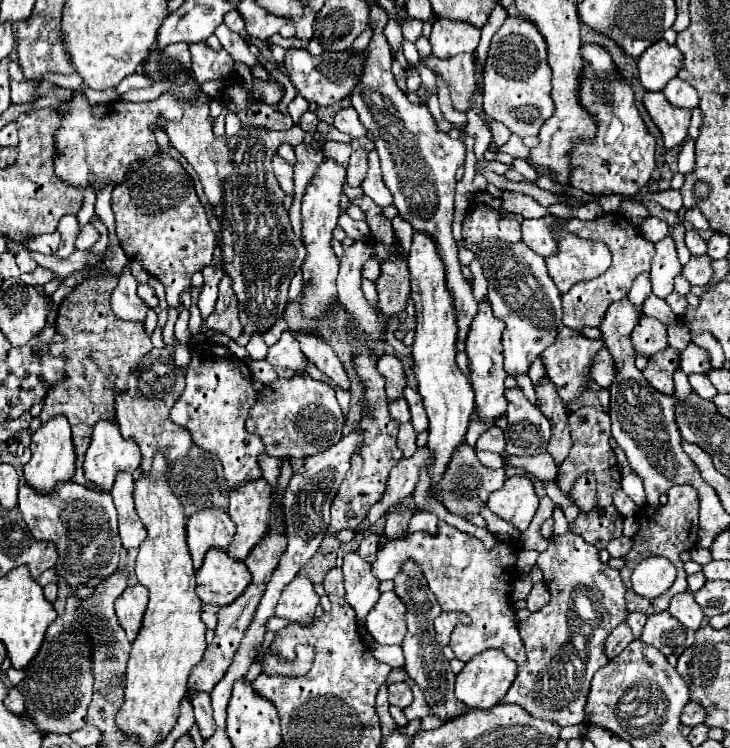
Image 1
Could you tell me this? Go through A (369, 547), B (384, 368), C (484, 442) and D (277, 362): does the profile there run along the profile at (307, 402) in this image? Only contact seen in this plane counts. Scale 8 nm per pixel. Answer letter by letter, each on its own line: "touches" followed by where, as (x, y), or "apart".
A: apart
B: apart
C: apart
D: touches (291, 375)

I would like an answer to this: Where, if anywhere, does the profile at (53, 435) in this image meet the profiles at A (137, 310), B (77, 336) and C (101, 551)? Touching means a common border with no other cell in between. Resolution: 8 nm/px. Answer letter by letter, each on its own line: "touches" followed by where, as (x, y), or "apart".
A: apart
B: touches (69, 426)
C: touches (50, 490)

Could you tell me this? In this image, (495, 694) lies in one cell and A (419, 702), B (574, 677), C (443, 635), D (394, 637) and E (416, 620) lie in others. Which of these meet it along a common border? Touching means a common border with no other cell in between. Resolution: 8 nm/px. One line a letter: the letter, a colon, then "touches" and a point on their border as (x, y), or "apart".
A: apart
B: touches (511, 684)
C: apart
D: apart
E: touches (456, 696)

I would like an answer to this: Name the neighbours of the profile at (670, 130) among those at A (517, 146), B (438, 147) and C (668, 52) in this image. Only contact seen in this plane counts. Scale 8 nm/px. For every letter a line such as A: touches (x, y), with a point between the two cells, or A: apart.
A: apart
B: apart
C: touches (654, 90)

